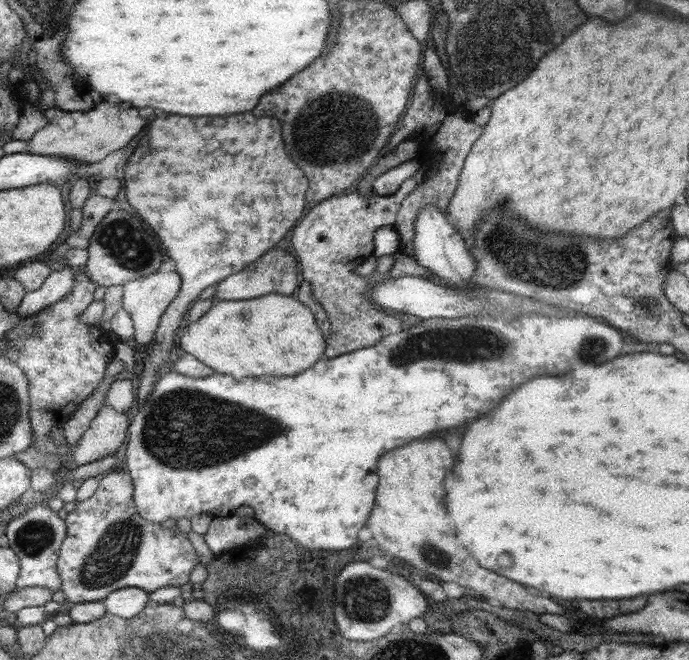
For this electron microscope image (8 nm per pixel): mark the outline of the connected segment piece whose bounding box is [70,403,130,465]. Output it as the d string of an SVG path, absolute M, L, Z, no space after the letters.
M102 403L98 414L91 421L89 429L82 434L80 443L72 448L70 454L73 460L78 465L84 465L112 456L120 448L120 444L126 440L126 436L128 436L128 424L130 422L124 416L124 412L118 412L112 406Z

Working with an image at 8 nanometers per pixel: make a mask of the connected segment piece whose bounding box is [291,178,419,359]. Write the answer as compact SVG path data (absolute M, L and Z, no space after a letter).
M410 178L396 193L382 196L372 192L360 195L357 191L337 195L313 204L306 218L294 227L292 248L301 261L304 281L312 284L316 301L327 312L331 333L325 358L340 357L361 348L377 345L389 334L402 332L402 322L398 316L388 316L388 312L374 312L376 305L368 297L366 290L376 282L374 275L362 277L354 270L372 256L372 240L378 228L394 225L401 204L418 188L416 180Z

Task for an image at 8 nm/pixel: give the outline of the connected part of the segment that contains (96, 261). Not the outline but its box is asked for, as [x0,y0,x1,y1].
[83,208,162,286]

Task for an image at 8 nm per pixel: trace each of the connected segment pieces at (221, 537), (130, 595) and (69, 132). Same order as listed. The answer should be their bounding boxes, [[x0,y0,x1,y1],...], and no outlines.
[[204,514,270,555],[103,588,149,619],[28,102,146,164]]

